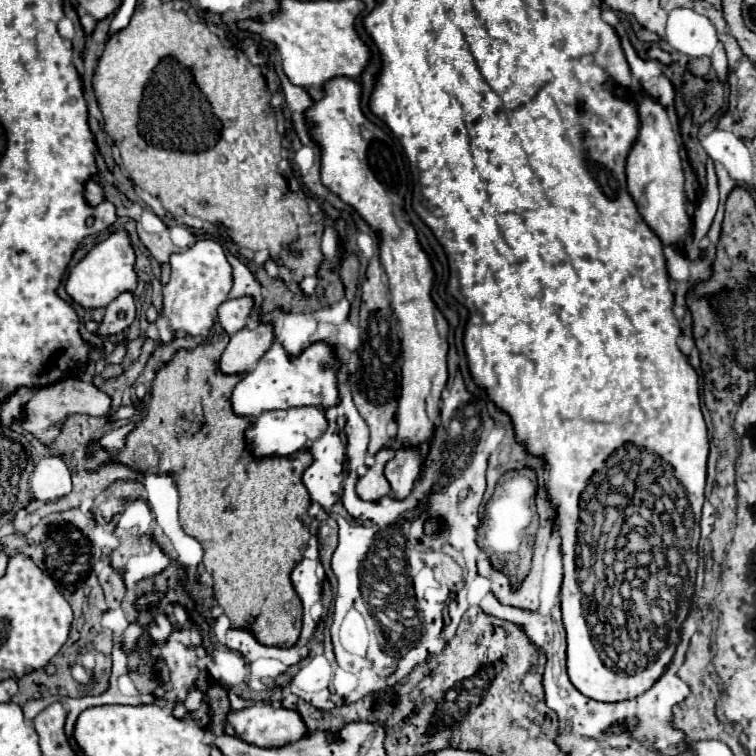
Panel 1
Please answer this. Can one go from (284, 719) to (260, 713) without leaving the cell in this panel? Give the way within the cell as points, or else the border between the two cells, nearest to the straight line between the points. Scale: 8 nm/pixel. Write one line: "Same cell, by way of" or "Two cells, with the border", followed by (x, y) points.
Same cell, by way of (272, 718)

